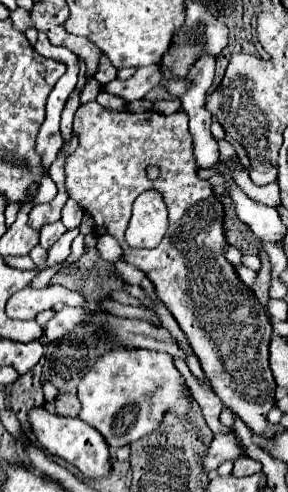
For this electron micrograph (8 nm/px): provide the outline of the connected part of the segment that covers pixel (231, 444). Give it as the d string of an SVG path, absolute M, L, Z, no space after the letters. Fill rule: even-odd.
M234 430L230 432L220 432L212 444L210 444L210 450L204 458L204 468L206 470L214 470L218 468L222 462L234 462L242 456L242 444L240 444L240 438L236 436Z

